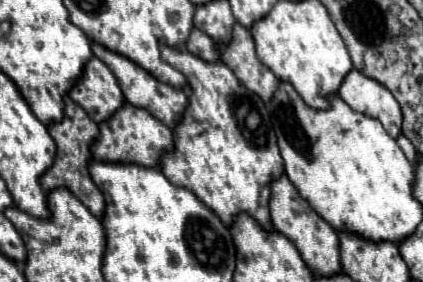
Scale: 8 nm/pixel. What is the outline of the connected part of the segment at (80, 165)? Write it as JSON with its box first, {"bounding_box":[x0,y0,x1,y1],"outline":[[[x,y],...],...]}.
{"bounding_box":[40,97,104,217],"outline":[[[64,97],[64,105],[66,105],[66,107],[64,107],[64,117],[62,117],[62,121],[48,125],[48,131],[50,131],[52,139],[56,141],[58,151],[56,151],[56,159],[54,159],[52,167],[40,177],[40,185],[42,185],[42,189],[44,189],[46,193],[52,191],[52,189],[56,189],[56,187],[66,187],[66,189],[70,189],[70,191],[90,209],[92,215],[100,217],[102,211],[104,211],[104,197],[102,197],[100,189],[92,183],[92,179],[90,179],[90,175],[88,175],[88,165],[86,165],[88,159],[92,157],[92,153],[90,153],[90,143],[92,143],[94,137],[98,135],[98,125],[86,115],[86,111],[84,111],[80,105],[72,103],[68,97]]]}

